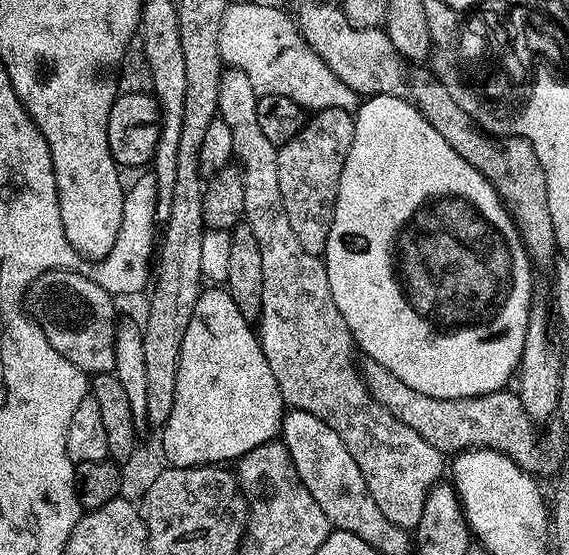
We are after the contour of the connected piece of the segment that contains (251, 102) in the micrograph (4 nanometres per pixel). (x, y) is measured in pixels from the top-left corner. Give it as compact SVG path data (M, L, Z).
M226 68L222 72L217 111L219 119L227 123L227 128L231 131L233 157L243 179L243 221L251 227L251 231L255 231L255 243L259 243L259 255L263 255L263 299L259 318L261 350L263 355L267 355L271 375L275 375L275 383L279 383L281 398L285 400L286 406L289 409L307 411L315 415L315 419L323 419L323 423L327 423L327 427L331 427L331 431L335 431L335 435L343 439L343 447L351 451L351 459L359 463L359 471L363 471L367 491L371 491L371 499L375 499L379 511L383 511L383 515L387 515L387 519L391 519L391 523L401 529L413 531L417 524L425 521L429 494L442 480L443 455L435 447L431 447L431 443L427 443L427 439L423 439L419 431L411 431L407 423L395 419L395 415L391 415L387 407L380 405L369 394L358 362L353 362L353 336L343 315L339 315L339 307L335 307L335 299L331 299L331 283L327 279L325 262L321 257L303 251L299 239L295 239L295 231L291 231L291 219L287 219L283 195L279 195L278 146L272 145L259 128L258 96L243 71Z

